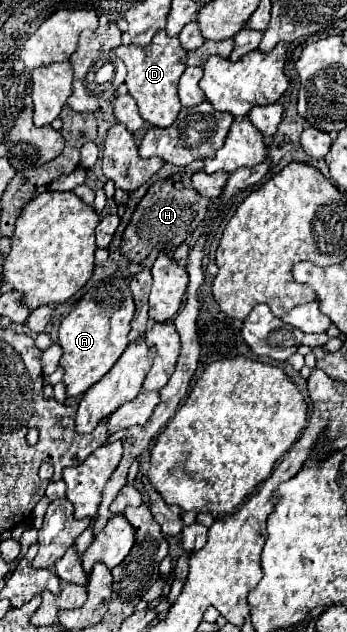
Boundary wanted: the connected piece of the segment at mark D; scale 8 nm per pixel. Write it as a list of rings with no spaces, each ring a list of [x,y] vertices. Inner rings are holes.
[[[165,30],[157,32],[151,40],[149,46],[119,46],[113,50],[115,56],[119,56],[125,66],[127,66],[127,78],[125,84],[129,88],[129,94],[135,98],[141,116],[157,126],[157,128],[167,128],[175,122],[179,110],[181,110],[181,102],[177,96],[177,84],[179,78],[185,70],[185,64],[181,60],[181,56],[173,50],[171,46],[171,38],[165,34]]]

